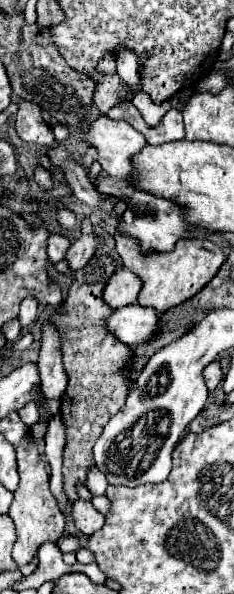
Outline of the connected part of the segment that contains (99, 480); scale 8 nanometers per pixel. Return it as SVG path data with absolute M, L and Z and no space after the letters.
M89 469L89 481L87 481L87 489L95 496L105 495L107 491L107 479L103 477L103 473L99 469Z

